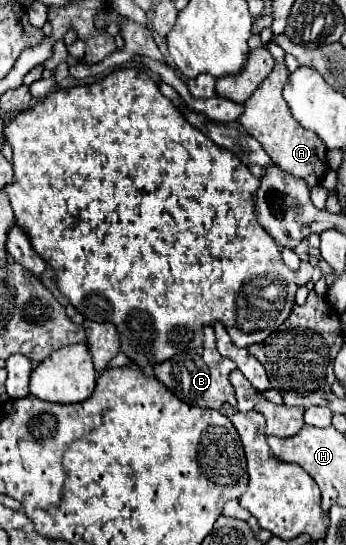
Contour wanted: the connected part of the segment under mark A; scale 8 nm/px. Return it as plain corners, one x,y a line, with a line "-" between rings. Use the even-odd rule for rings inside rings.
276,62
272,74
264,80
264,84
244,102
244,114
238,118
238,122
244,126
244,130
254,136
266,154
272,158
274,164
278,164
284,172
304,178
308,186
316,186
322,182
322,176
328,172
328,158
326,158
326,146
312,134
310,130
304,130
296,120
292,120
292,114
288,110
288,104
282,98
282,88
288,80
290,72
284,62

